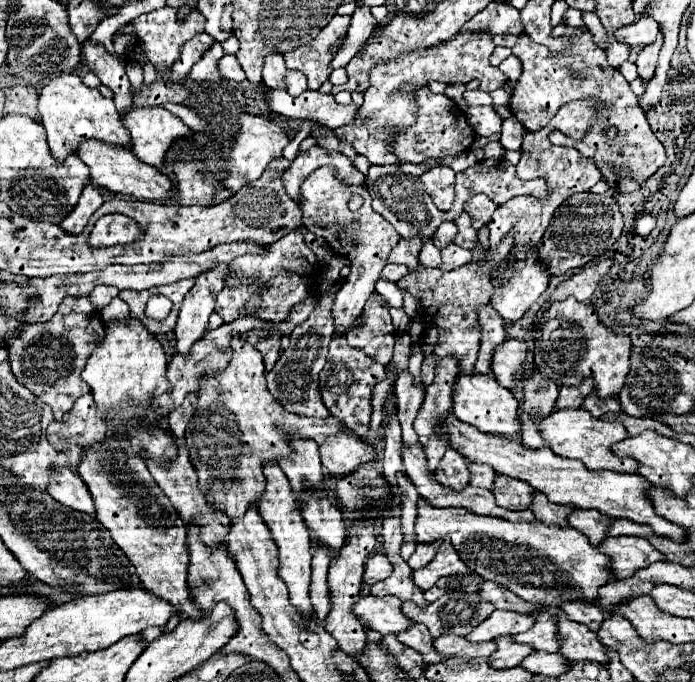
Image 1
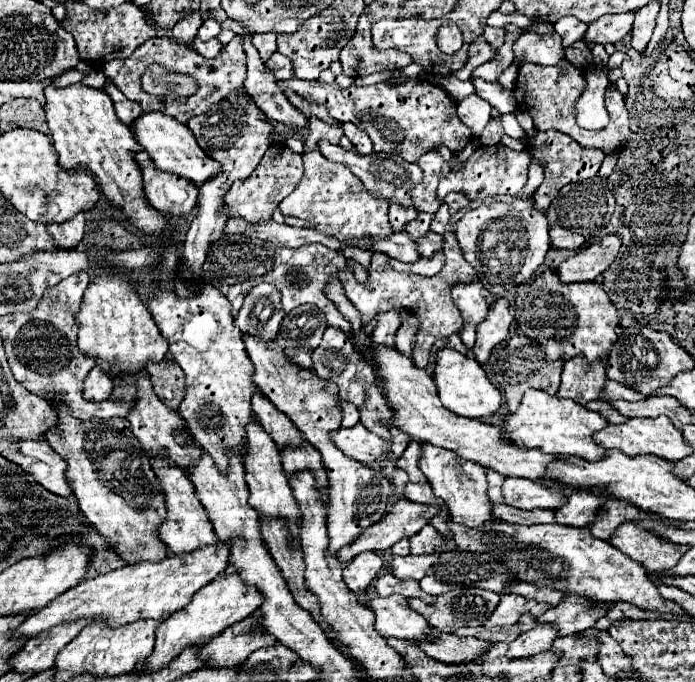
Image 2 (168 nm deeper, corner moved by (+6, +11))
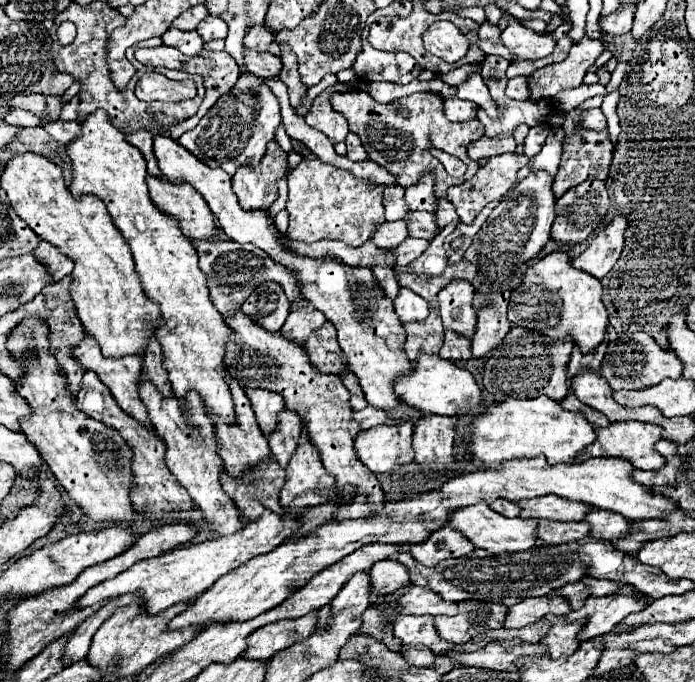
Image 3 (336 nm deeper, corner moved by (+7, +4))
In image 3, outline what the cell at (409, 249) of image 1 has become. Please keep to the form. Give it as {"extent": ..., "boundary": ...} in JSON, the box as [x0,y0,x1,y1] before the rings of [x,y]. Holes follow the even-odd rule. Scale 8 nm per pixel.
{"extent":[384,186,408,222],"boundary":[[[402,186],[384,188],[384,208],[386,208],[386,220],[390,220],[390,222],[396,222],[408,214]]]}

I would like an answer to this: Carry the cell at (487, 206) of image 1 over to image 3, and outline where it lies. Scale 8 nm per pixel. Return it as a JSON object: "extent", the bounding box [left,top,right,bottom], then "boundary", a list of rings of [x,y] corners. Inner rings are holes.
{"extent":[436,198,458,228],"boundary":[[[440,198],[438,200],[438,210],[436,210],[436,220],[438,220],[438,226],[444,228],[446,224],[458,224],[458,214],[454,212],[454,204],[448,202],[446,198]]]}

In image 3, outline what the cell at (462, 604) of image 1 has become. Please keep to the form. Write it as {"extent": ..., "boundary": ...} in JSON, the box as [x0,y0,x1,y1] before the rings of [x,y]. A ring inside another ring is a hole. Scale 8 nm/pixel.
{"extent":[434,600,506,644],"boundary":[[[464,600],[458,604],[456,616],[434,616],[434,628],[446,642],[462,644],[488,630],[502,628],[506,616],[504,604]]]}

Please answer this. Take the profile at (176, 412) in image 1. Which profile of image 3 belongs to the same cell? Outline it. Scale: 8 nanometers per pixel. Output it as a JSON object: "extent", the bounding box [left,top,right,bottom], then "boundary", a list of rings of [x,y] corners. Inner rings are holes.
{"extent":[144,340,172,398],"boundary":[[[150,340],[148,348],[144,352],[144,370],[146,370],[146,376],[150,378],[150,382],[158,388],[158,392],[162,392],[162,396],[170,398],[172,396],[172,384],[170,384],[168,372],[164,368],[162,348],[156,340]]]}

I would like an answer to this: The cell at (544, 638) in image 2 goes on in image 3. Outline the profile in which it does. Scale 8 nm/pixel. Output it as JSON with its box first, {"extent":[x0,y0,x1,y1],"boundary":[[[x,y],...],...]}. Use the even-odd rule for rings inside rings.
{"extent":[540,616,582,658],"boundary":[[[550,616],[550,632],[540,640],[540,644],[546,646],[546,656],[550,658],[558,658],[564,654],[572,654],[578,648],[578,640],[576,634],[582,628],[582,622],[568,622],[562,618],[554,618]]]}

